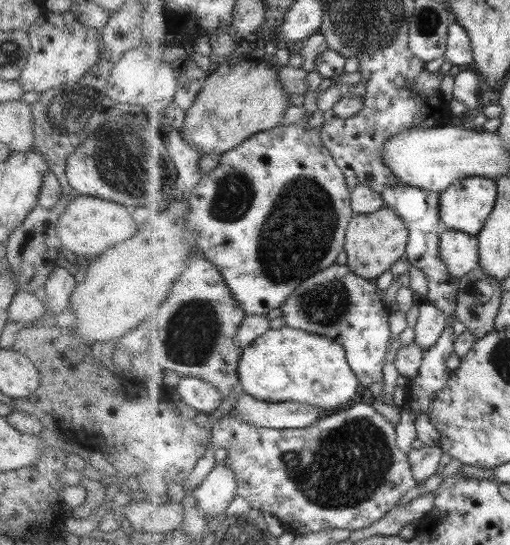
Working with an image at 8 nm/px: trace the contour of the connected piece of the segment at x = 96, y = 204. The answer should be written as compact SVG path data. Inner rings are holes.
M85 195L72 197L63 213L59 215L57 236L61 249L69 261L79 256L91 258L100 255L103 250L131 238L138 230L139 225L129 214L129 209L117 202L103 200Z

